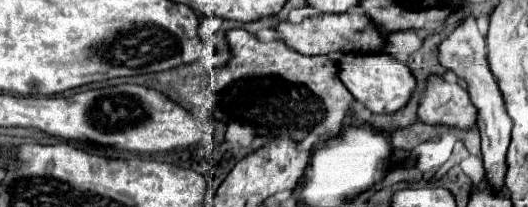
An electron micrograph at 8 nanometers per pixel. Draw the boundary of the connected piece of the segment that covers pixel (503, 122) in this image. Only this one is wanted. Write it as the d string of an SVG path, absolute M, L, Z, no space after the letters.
M465 17L441 43L439 43L439 63L463 79L467 83L467 91L471 97L471 103L477 107L477 127L481 131L481 151L483 151L483 163L487 171L487 179L495 189L503 189L503 177L505 177L505 153L511 137L511 119L505 113L503 97L499 91L499 85L489 69L487 61L487 45L485 37L479 33L479 27L475 23L475 17Z

